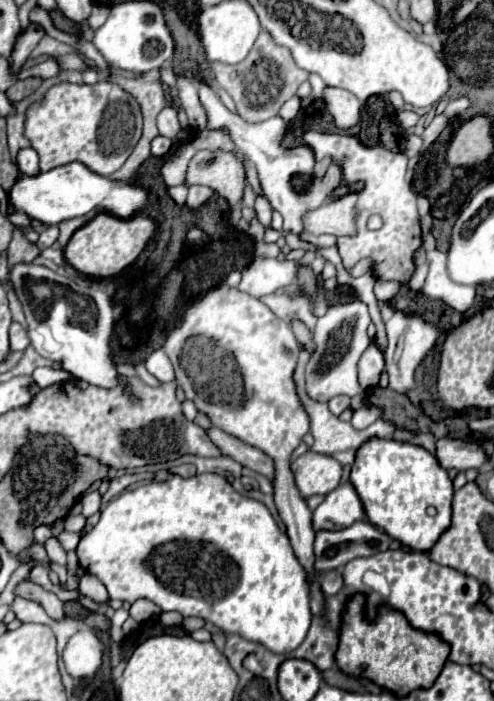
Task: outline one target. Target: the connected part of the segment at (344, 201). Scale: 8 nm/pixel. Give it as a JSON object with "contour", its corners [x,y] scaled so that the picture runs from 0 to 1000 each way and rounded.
{"contour":[[[704,274],[692,282],[664,285],[644,300],[619,305],[615,325],[640,337],[648,334],[672,334],[680,340],[721,337],[721,317],[713,308],[721,282],[725,282],[721,274]]]}

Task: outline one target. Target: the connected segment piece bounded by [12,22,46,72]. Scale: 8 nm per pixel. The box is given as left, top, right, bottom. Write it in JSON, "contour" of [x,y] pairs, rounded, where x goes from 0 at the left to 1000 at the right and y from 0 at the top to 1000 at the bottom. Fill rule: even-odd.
{"contour":[[[61,31],[61,37],[57,37],[53,46],[40,51],[40,57],[36,57],[36,63],[32,63],[28,74],[24,74],[24,86],[28,86],[24,100],[28,100],[28,103],[36,103],[40,94],[57,86],[61,74],[73,68],[73,63],[85,57],[89,49],[93,49],[93,46],[89,46],[89,40],[85,40],[81,34]]]}

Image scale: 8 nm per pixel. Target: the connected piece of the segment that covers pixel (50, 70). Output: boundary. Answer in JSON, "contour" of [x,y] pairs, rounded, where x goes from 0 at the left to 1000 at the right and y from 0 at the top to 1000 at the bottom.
{"contour":[[[93,86],[61,100],[45,100],[40,103],[40,111],[57,111],[57,108],[85,108],[85,111],[105,111],[105,108],[117,108],[121,106],[121,94],[109,88],[109,86]]]}

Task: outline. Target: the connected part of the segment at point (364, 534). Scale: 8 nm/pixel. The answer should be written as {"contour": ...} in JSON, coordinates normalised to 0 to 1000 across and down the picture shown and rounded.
{"contour":[[[717,745],[692,756],[644,756],[640,759],[640,813],[660,816],[700,807],[717,796],[753,793],[785,785],[794,767],[749,745]]]}

